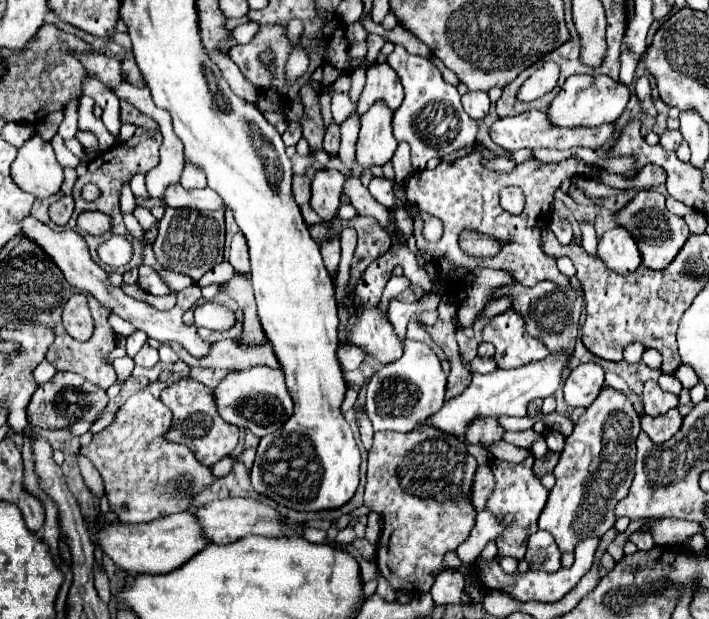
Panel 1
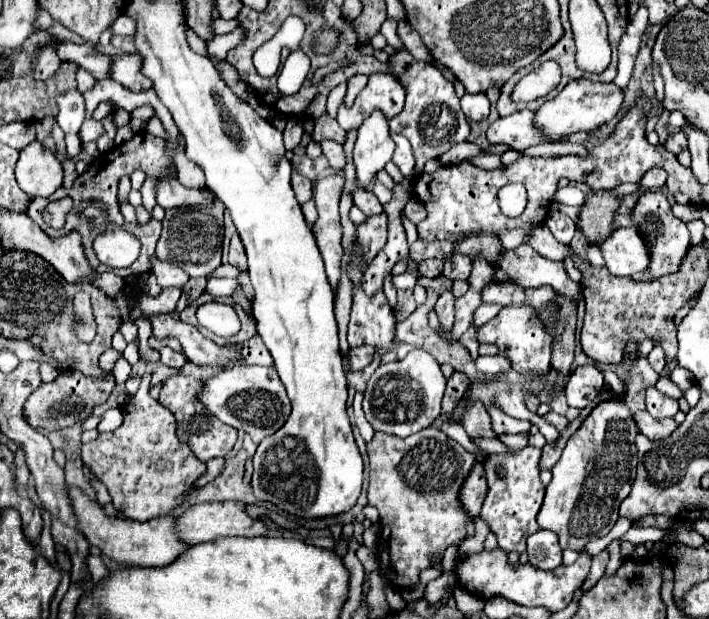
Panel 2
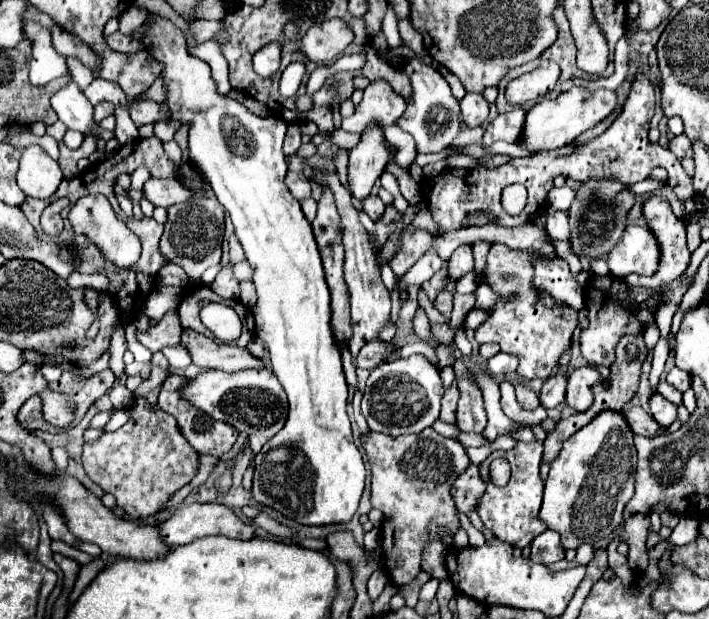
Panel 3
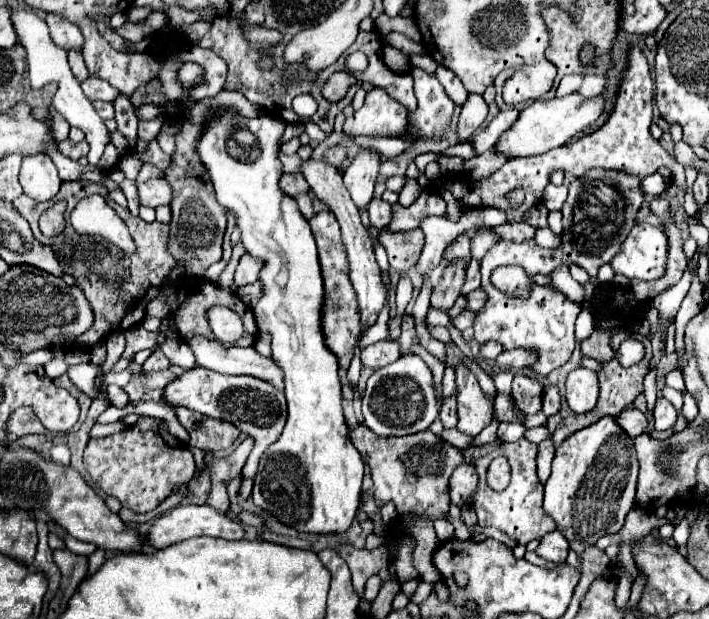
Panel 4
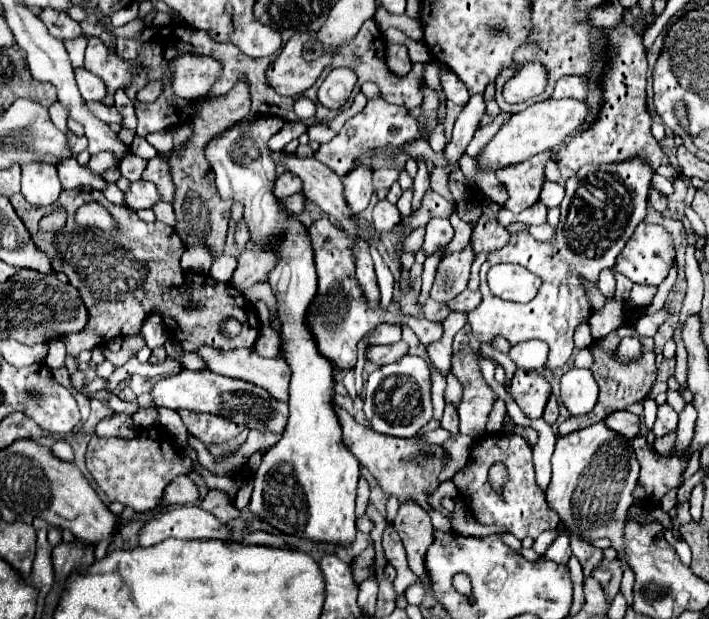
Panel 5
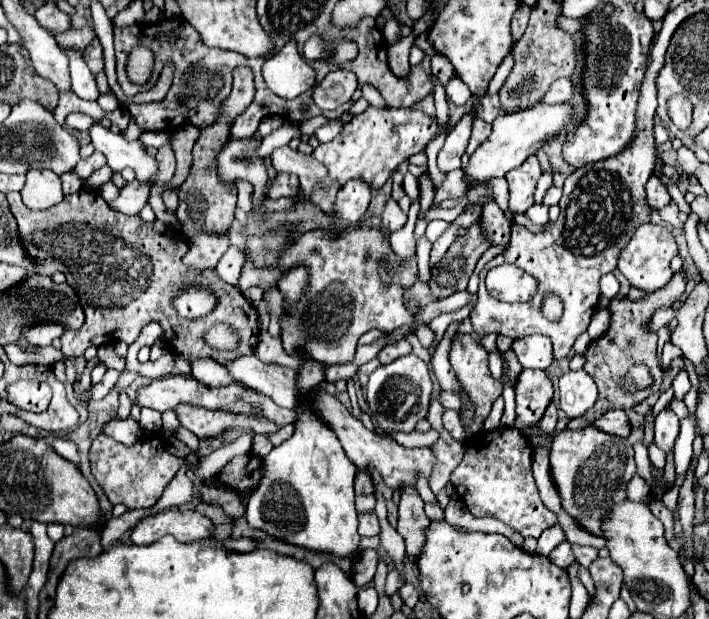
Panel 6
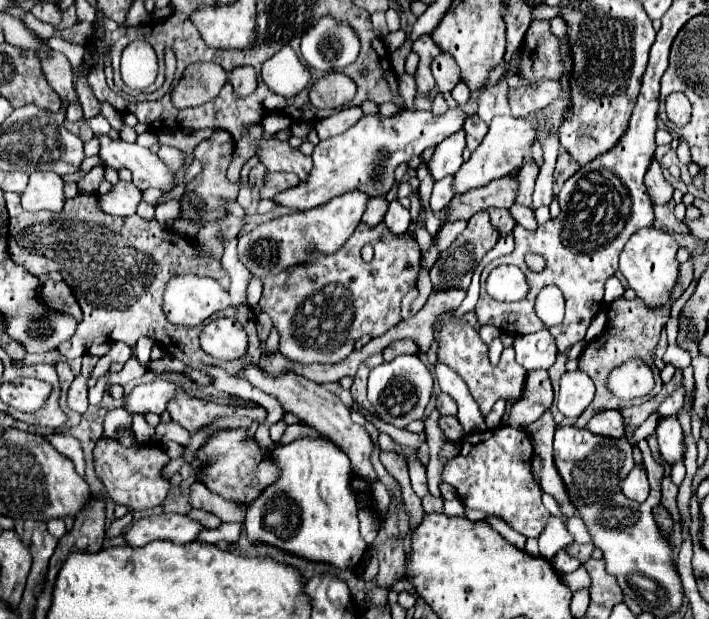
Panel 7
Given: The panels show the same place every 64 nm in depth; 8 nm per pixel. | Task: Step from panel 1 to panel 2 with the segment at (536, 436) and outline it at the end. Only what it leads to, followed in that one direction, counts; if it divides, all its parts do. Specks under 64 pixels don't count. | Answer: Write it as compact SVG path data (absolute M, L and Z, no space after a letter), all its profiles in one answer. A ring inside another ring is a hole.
M502 434L500 440L502 440L508 448L520 450L520 448L526 448L526 444L528 444L528 434Z

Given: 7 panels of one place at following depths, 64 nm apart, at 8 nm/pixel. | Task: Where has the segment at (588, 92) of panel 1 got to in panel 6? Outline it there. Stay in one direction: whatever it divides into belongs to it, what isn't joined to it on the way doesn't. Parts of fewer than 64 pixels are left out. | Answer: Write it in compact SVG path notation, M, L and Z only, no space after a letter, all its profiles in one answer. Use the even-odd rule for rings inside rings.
M568 102L560 104L536 104L532 108L526 108L516 114L504 114L498 116L492 124L490 138L470 156L470 164L466 168L466 180L488 180L494 176L504 176L512 168L520 166L528 156L536 154L546 142L560 136L560 132L572 122L574 108Z

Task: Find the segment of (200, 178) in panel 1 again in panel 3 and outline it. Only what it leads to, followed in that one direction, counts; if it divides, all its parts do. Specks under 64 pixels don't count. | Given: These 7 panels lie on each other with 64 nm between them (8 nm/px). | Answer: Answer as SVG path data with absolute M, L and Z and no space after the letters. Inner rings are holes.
M170 140L170 142L164 142L164 150L166 150L166 154L172 158L172 162L174 162L178 168L182 168L182 150L180 150L180 146L178 146L174 140Z

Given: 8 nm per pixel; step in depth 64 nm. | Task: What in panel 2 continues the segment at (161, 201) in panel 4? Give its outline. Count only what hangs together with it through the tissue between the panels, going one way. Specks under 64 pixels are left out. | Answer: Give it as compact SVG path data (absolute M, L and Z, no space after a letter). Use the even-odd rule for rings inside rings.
M176 178L170 182L160 182L156 200L162 208L180 208L180 206L212 206L216 196L206 190L184 188Z

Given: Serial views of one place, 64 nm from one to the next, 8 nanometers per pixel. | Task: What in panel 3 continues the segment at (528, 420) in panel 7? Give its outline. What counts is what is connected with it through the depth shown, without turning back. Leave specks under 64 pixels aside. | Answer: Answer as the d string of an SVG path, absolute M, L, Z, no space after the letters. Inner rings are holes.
M516 390L516 396L518 396L518 404L524 408L524 410L534 410L540 400L538 396L532 392L532 390Z

